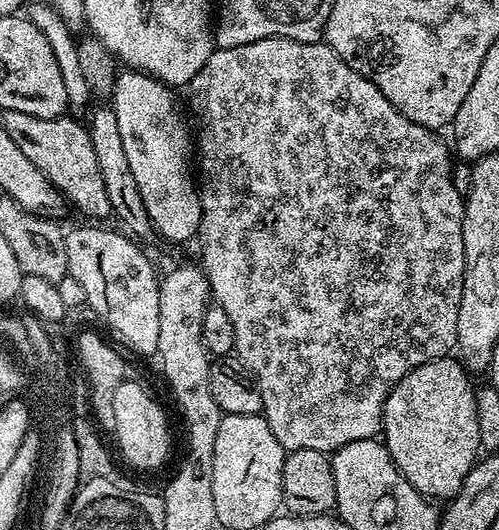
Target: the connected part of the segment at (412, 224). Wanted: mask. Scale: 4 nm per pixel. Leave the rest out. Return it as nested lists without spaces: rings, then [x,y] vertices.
[[[260,39],[254,43],[239,45],[238,47],[217,47],[211,53],[211,57],[207,57],[207,65],[203,65],[203,69],[199,69],[199,73],[195,73],[195,77],[187,85],[188,91],[189,107],[193,110],[194,120],[192,119],[192,122],[195,127],[195,122],[197,122],[198,127],[198,131],[197,127],[195,131],[195,151],[198,156],[201,154],[201,167],[199,163],[199,190],[201,192],[201,230],[199,232],[199,240],[201,239],[201,259],[199,258],[199,263],[209,279],[209,289],[216,306],[221,307],[223,313],[227,313],[228,319],[231,320],[231,326],[235,328],[233,350],[236,358],[257,381],[257,388],[261,390],[261,409],[271,433],[275,433],[279,445],[285,448],[286,452],[298,451],[299,449],[315,449],[316,451],[332,453],[343,445],[351,445],[351,441],[363,441],[364,439],[374,438],[381,431],[381,414],[385,408],[387,397],[391,393],[391,389],[395,389],[398,381],[403,377],[407,377],[407,373],[411,373],[411,369],[415,369],[419,365],[430,363],[433,359],[446,358],[457,345],[459,301],[463,297],[463,277],[465,276],[465,254],[463,253],[465,200],[459,193],[459,189],[455,189],[455,181],[453,180],[455,163],[454,160],[449,160],[450,148],[447,143],[447,148],[445,148],[444,141],[436,139],[433,136],[436,134],[430,128],[403,117],[403,113],[399,113],[399,109],[395,109],[395,105],[391,105],[391,101],[387,101],[387,97],[383,97],[383,93],[379,93],[377,86],[371,81],[367,81],[367,77],[355,73],[355,69],[351,69],[351,65],[344,63],[330,49],[329,44],[324,41],[304,43],[303,41],[291,41],[290,39]]]

